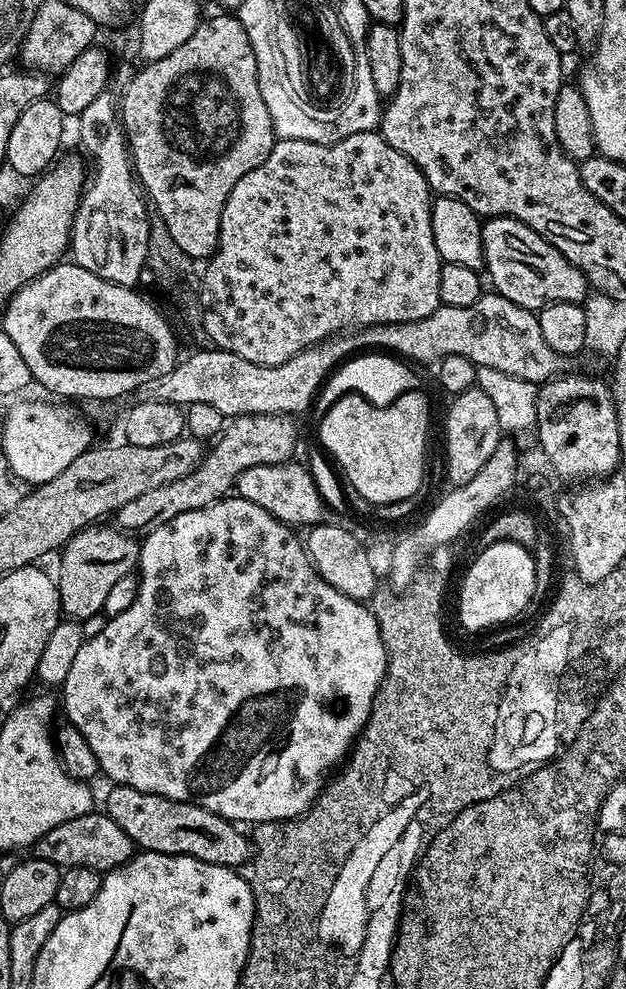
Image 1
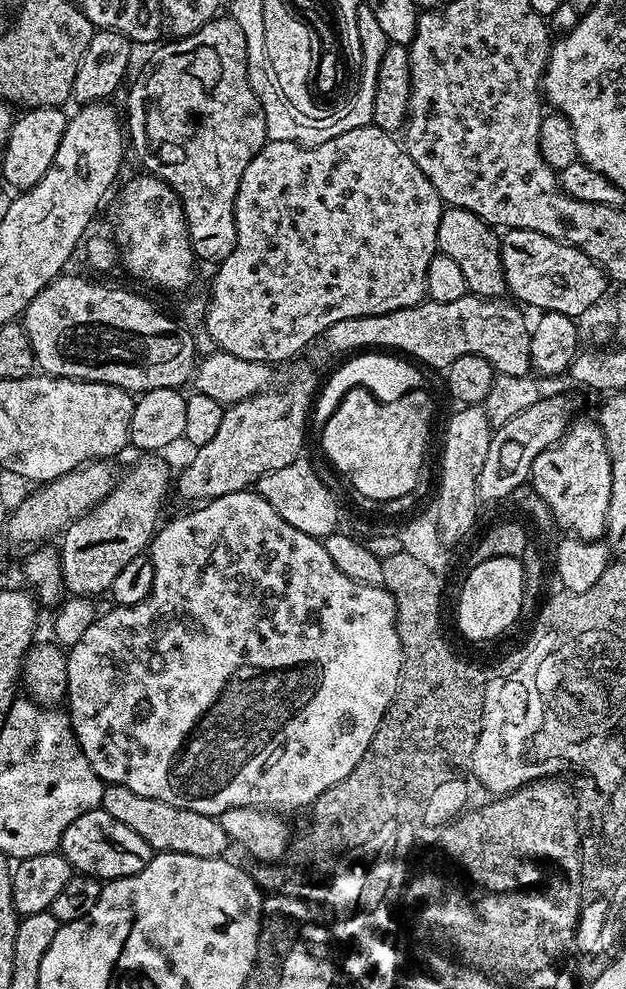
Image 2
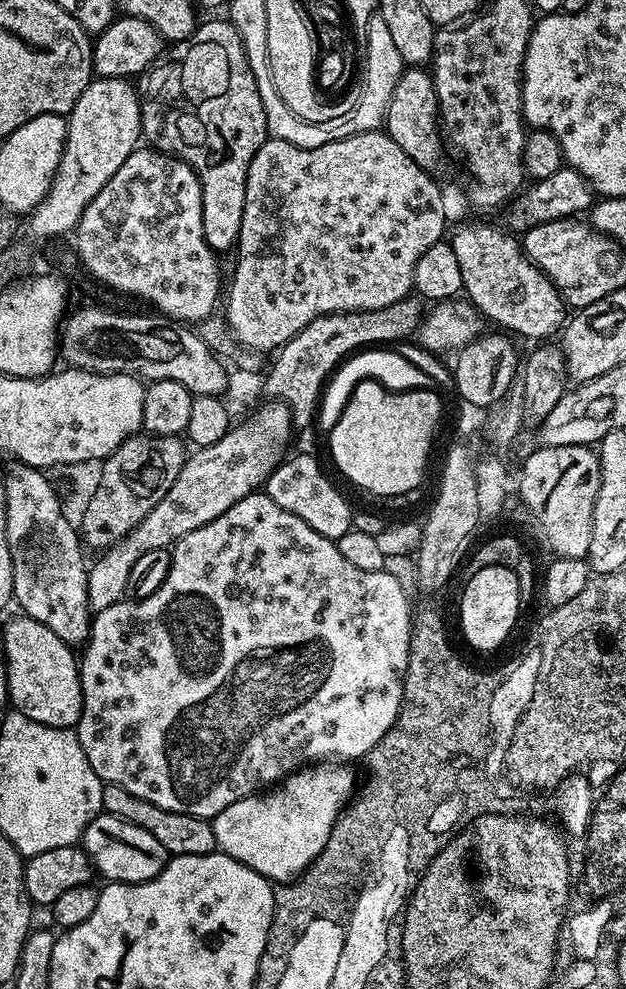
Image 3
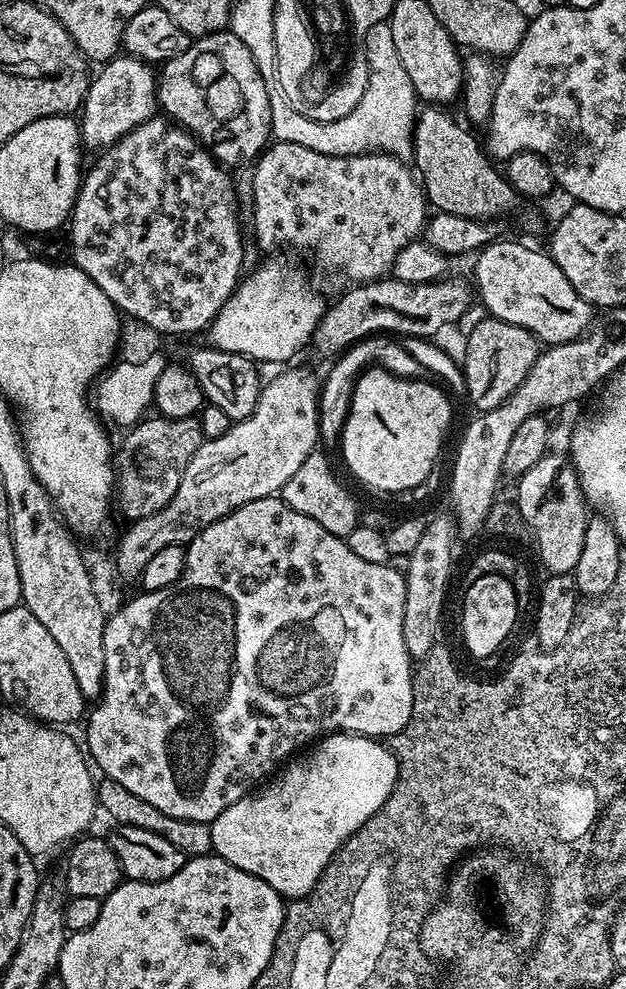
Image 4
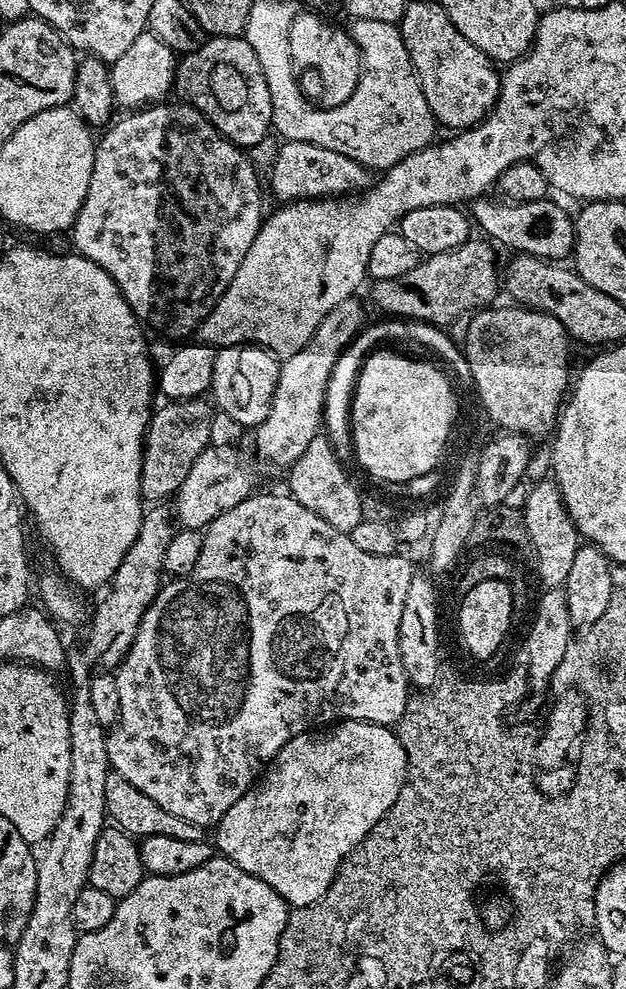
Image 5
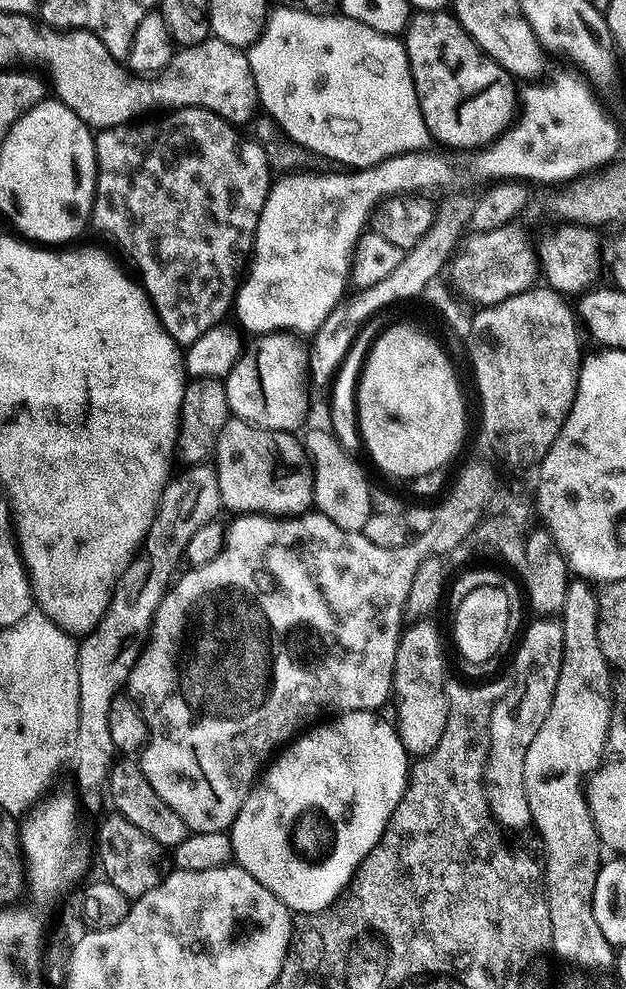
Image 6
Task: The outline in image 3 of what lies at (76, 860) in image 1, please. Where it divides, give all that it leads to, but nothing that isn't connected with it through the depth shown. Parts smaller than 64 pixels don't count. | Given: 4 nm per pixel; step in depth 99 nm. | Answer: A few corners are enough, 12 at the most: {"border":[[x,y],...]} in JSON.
{"border":[[101,814],[84,853],[114,884],[153,880],[170,854],[150,830]]}

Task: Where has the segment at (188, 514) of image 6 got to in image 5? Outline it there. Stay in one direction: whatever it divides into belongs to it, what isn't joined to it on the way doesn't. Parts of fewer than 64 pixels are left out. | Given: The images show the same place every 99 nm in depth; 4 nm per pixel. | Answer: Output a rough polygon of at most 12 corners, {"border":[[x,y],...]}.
{"border":[[145,511],[92,616],[67,653],[72,688],[90,690],[131,650],[156,601],[173,513]]}

